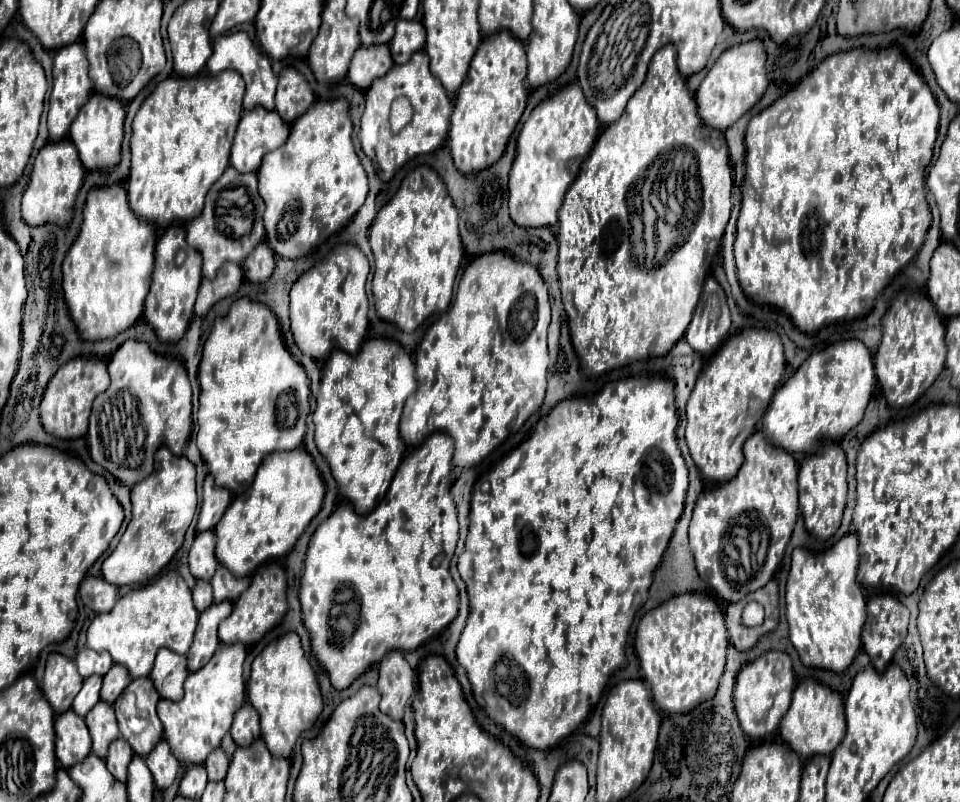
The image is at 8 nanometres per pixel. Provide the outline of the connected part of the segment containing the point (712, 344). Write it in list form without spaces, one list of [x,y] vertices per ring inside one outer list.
[[[709,275],[699,297],[693,319],[687,327],[685,341],[701,355],[715,353],[731,331],[731,315],[721,285]]]

